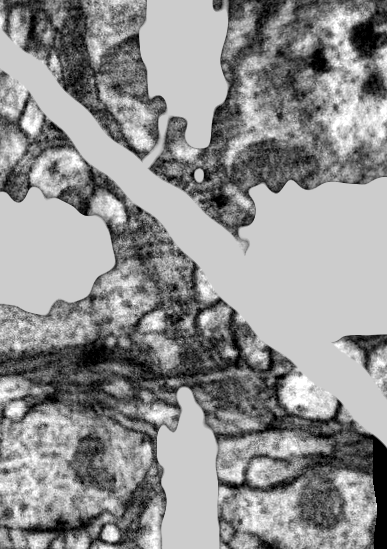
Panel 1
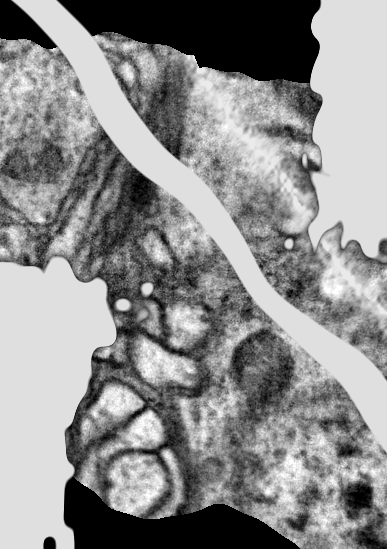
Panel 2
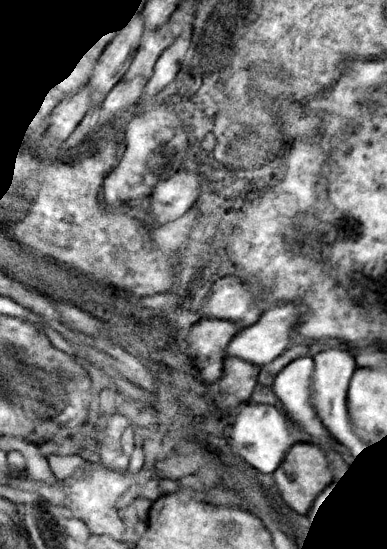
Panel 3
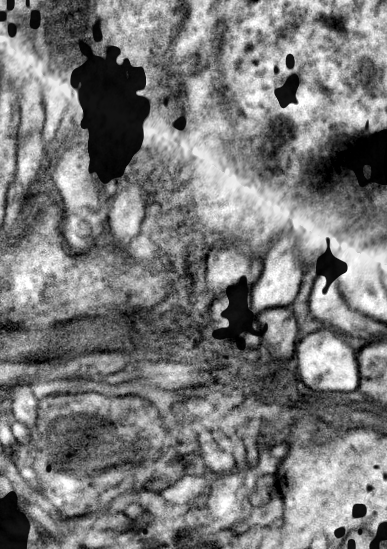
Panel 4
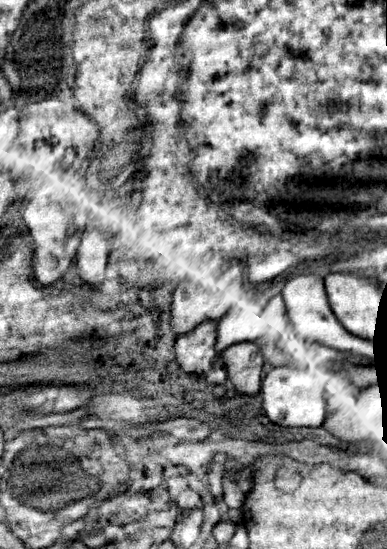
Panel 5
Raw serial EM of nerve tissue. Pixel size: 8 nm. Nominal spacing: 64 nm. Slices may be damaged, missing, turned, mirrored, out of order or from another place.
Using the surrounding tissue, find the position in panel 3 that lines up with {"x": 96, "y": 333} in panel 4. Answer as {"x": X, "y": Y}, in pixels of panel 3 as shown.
{"x": 79, "y": 287}

